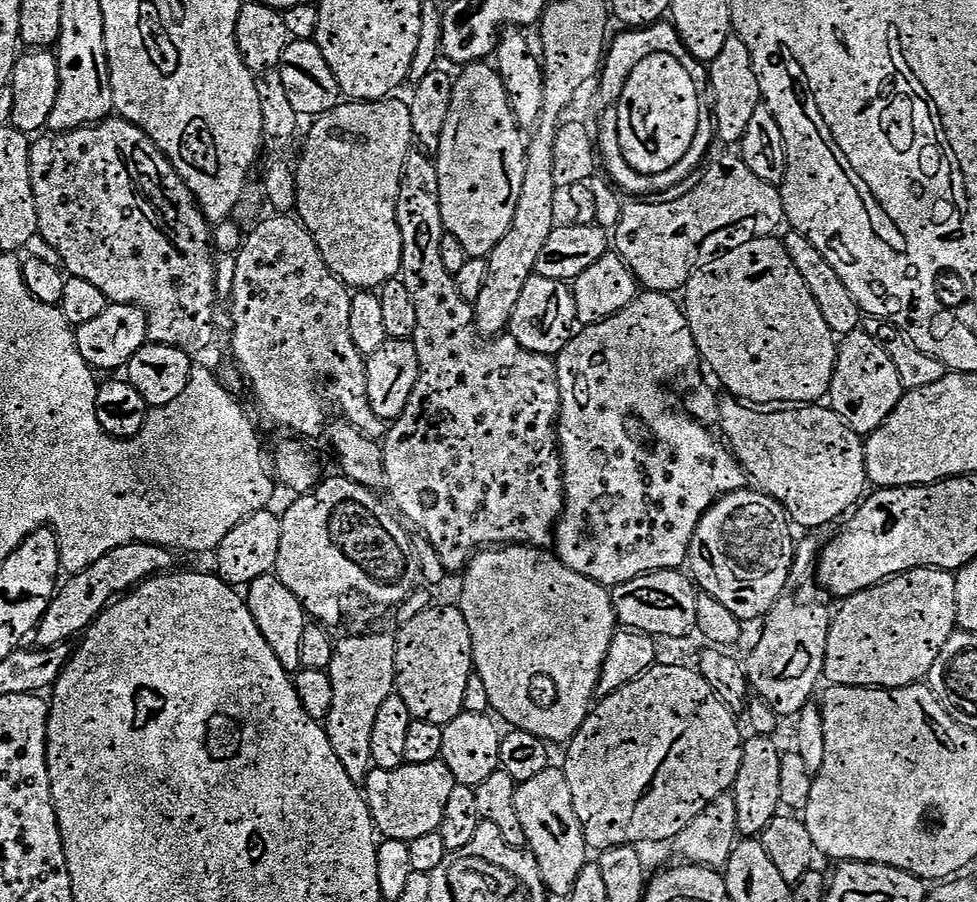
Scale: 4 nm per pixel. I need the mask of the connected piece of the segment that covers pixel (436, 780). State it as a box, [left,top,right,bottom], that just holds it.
[362,760,456,840]

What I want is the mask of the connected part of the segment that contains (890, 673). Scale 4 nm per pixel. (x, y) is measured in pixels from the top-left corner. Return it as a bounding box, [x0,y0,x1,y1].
[823,568,956,688]

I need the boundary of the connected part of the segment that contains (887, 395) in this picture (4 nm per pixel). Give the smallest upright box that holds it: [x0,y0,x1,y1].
[830,331,906,438]

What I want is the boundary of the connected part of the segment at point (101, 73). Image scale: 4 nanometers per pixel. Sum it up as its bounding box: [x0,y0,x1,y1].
[46,2,113,133]

